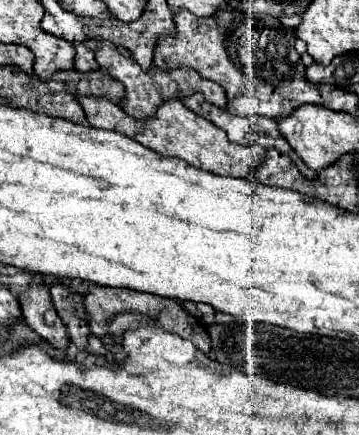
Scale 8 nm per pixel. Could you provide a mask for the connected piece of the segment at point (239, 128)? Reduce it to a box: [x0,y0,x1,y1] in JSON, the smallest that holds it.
[182,94,316,180]

